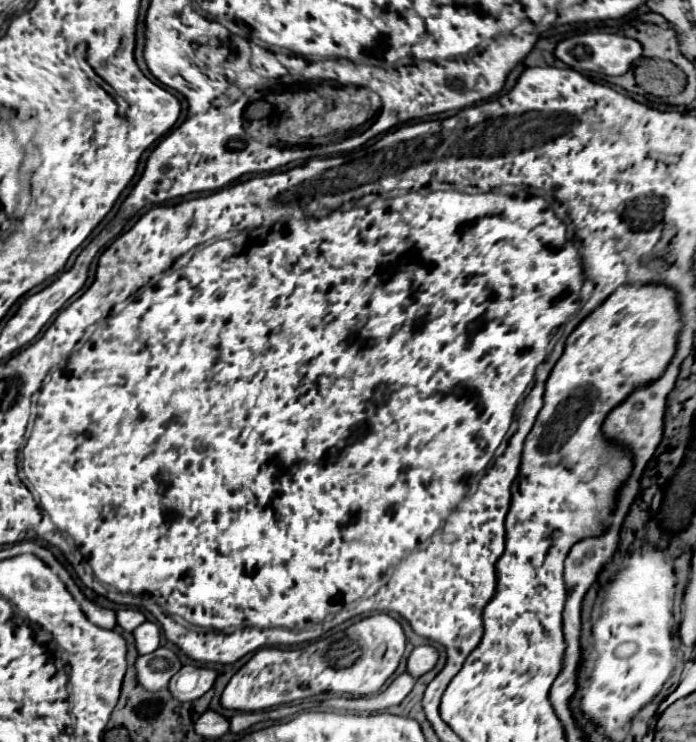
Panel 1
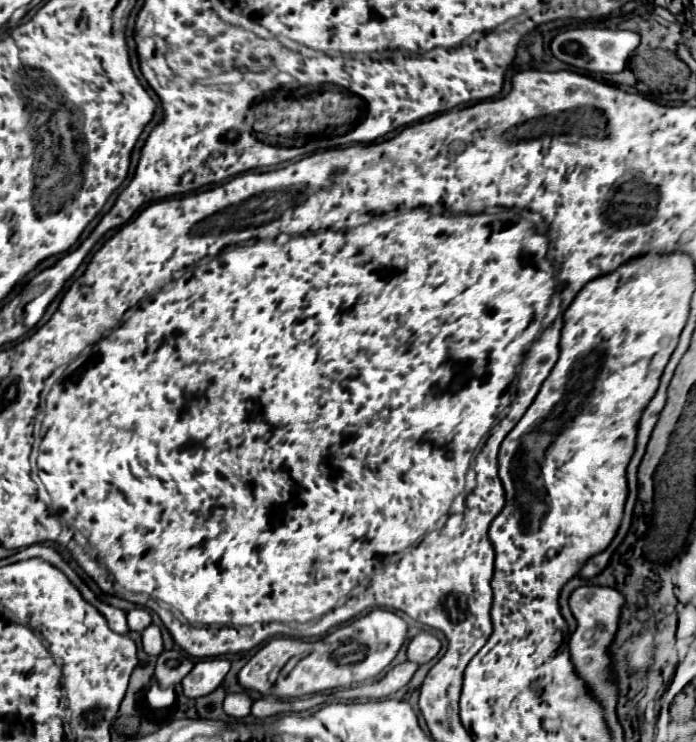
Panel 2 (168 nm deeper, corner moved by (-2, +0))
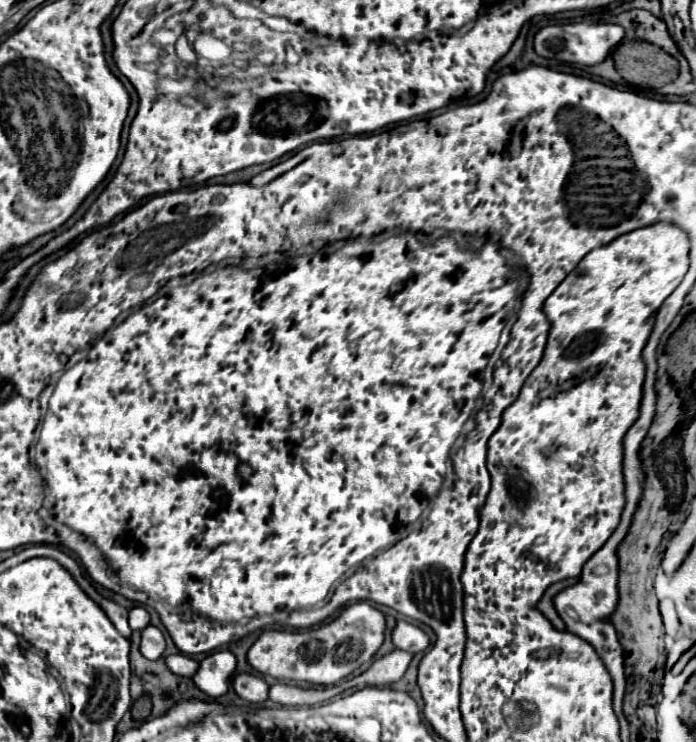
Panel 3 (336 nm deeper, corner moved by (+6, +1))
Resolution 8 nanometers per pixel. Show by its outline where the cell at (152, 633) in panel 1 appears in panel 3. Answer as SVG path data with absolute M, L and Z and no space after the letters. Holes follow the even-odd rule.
M153 625L145 627L143 635L141 635L141 653L147 659L155 661L155 659L163 657L163 651L165 651L165 637L163 637L163 633L157 627L153 627Z

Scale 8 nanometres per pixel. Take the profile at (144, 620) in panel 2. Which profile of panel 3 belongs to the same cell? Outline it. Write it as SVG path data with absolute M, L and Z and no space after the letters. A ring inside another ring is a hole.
M133 607L129 611L129 625L135 631L143 631L149 625L149 613L143 607Z

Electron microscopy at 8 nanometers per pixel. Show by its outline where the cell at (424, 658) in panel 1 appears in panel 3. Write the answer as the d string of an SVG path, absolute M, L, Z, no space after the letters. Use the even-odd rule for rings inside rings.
M397 621L393 629L393 643L397 649L419 653L429 647L429 637L417 625L407 623L407 621Z

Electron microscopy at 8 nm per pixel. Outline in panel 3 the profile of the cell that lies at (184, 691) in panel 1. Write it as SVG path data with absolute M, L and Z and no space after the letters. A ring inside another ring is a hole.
M217 651L201 661L199 671L193 675L193 681L209 697L221 697L231 687L231 675L235 673L237 659L231 651Z

